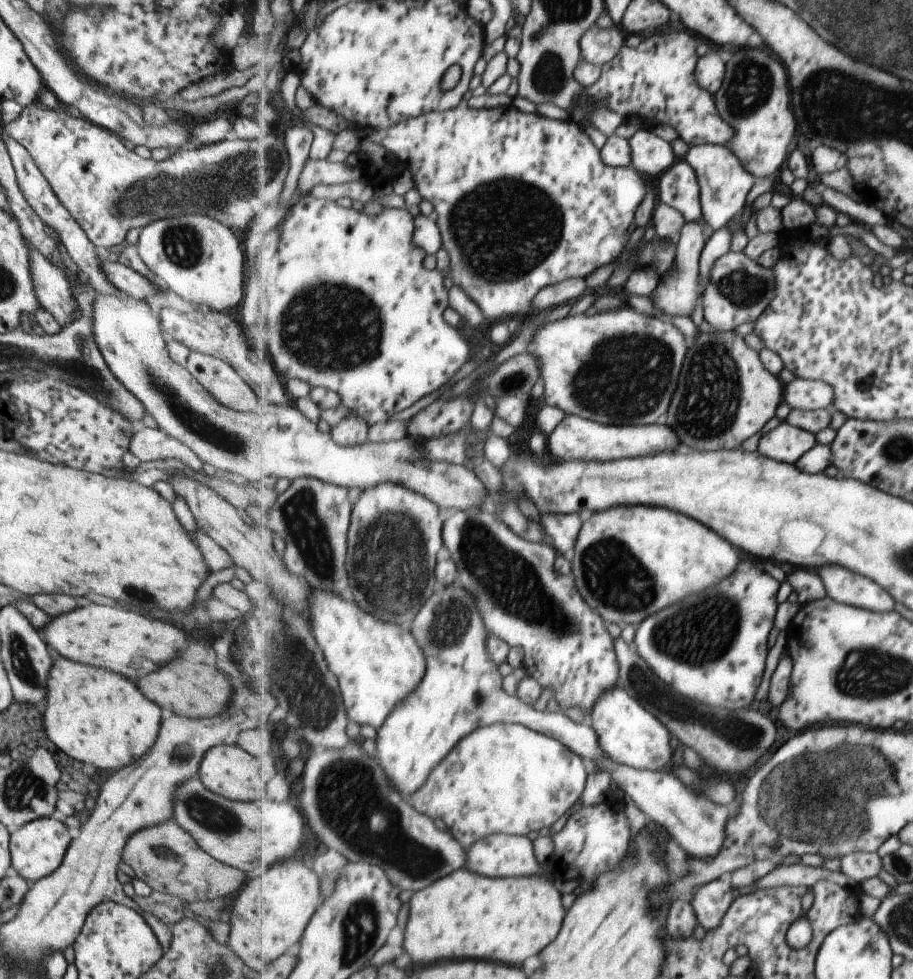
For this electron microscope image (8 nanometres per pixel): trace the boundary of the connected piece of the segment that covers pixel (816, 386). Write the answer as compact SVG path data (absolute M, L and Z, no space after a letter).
M796 377L793 382L785 385L785 390L784 400L793 409L831 410L836 397L835 389L830 384L801 377Z

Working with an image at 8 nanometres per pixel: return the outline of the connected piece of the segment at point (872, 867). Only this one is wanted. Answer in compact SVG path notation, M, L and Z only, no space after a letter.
M855 851L841 857L841 872L858 884L883 872L884 859L877 852Z

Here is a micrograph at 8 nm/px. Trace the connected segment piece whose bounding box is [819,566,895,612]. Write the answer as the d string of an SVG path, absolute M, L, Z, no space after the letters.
M823 566L819 576L827 586L827 592L837 602L845 602L859 608L869 608L873 612L889 612L895 608L895 600L877 582L861 576L843 566Z

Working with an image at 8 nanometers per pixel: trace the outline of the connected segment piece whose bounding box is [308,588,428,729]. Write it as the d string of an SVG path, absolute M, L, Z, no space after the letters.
M312 590L313 600L308 606L308 618L312 625L312 633L319 646L323 649L330 671L338 678L344 703L352 722L360 726L371 725L378 729L384 724L389 713L404 701L413 690L419 688L428 670L428 658L423 647L417 642L415 635L399 624L383 622L370 612L365 612L355 600L347 594L339 594L330 590Z

